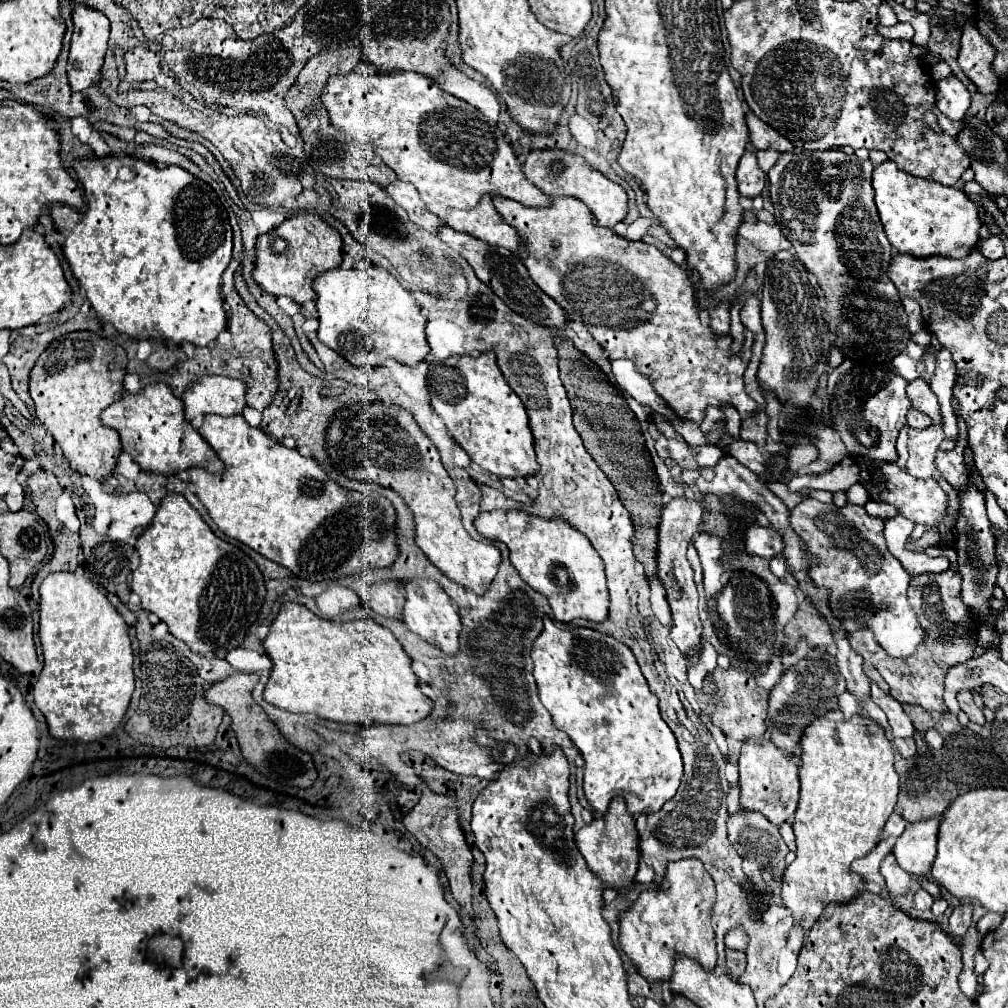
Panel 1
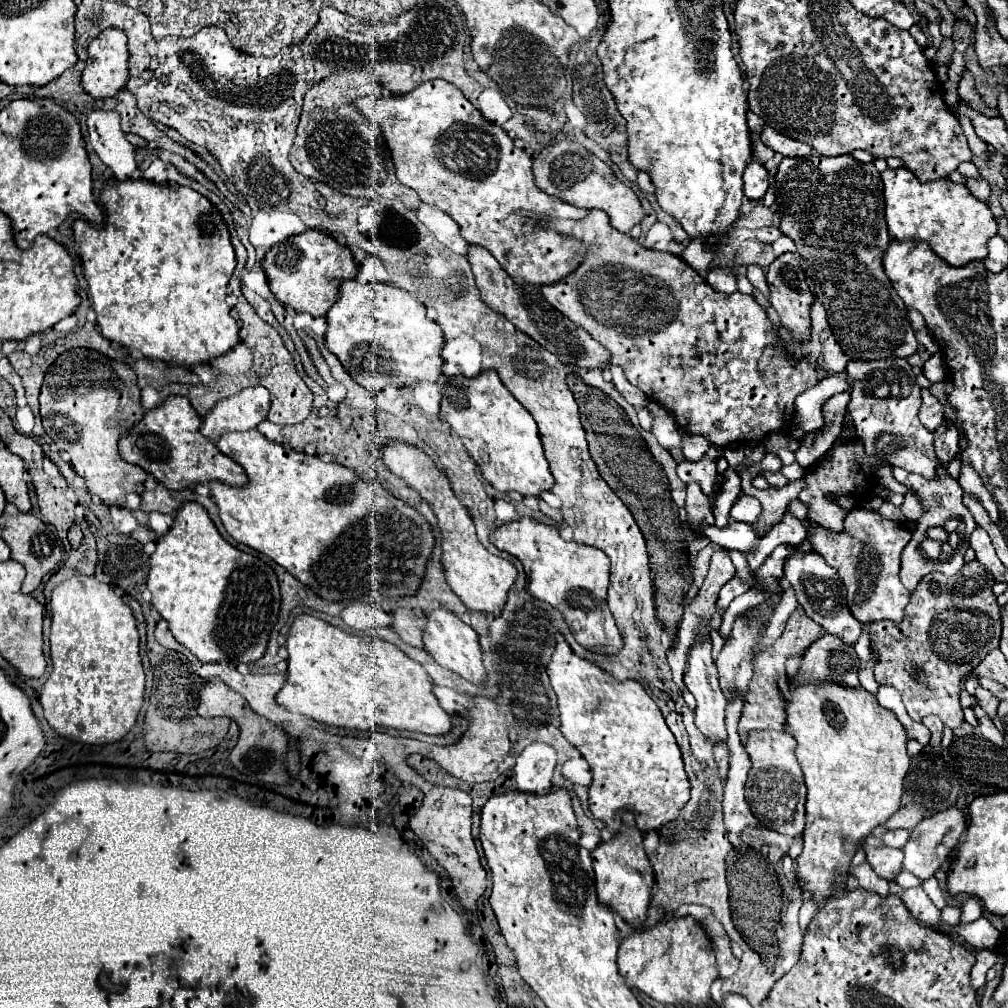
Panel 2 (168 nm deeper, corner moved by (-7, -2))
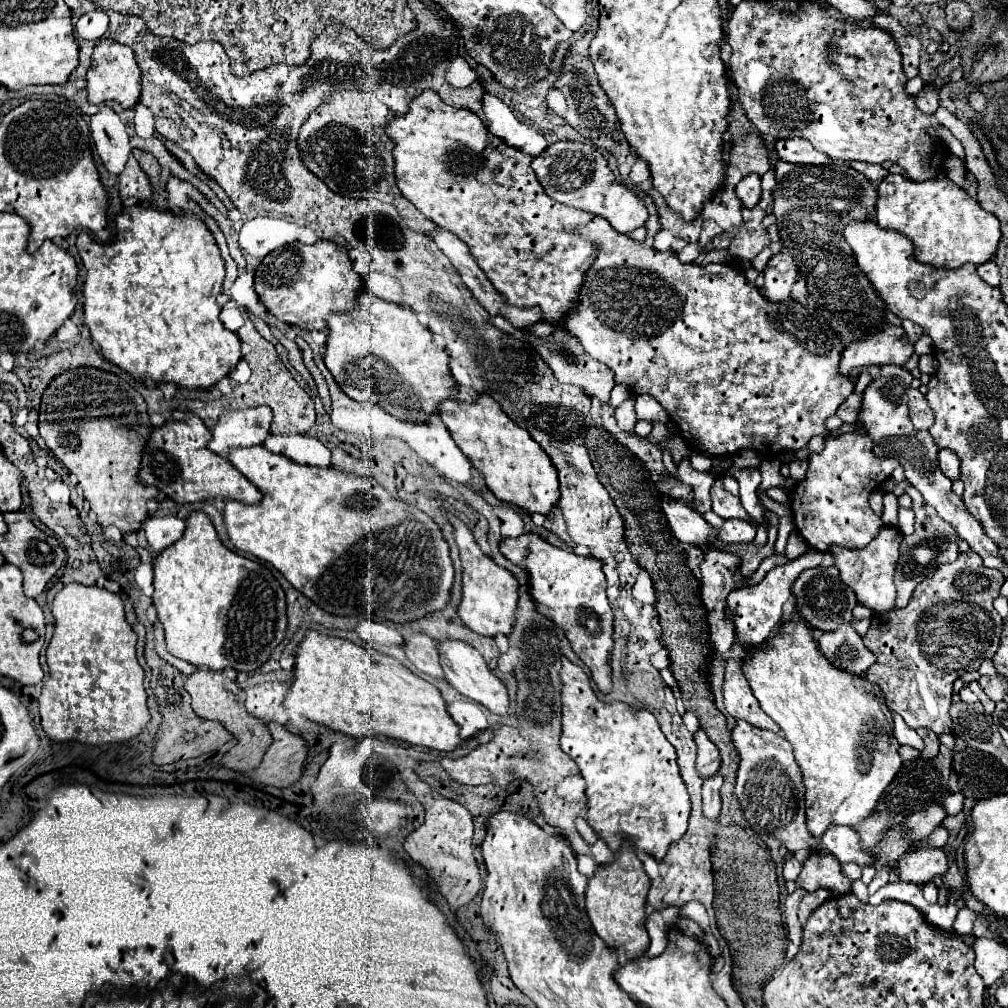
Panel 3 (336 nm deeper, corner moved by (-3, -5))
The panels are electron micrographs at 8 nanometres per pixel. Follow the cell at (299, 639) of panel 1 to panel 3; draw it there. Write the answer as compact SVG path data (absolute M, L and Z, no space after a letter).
M309 631L299 645L295 681L285 707L355 739L385 735L445 753L463 743L459 725L447 713L447 705L433 683L411 673L393 657L317 631Z

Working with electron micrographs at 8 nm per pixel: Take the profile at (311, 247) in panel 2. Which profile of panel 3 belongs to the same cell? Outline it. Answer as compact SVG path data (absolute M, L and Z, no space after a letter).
M319 241L313 245L289 243L271 251L255 271L255 293L265 309L275 315L279 321L297 325L307 331L327 329L327 317L331 313L351 313L357 305L357 295L363 291L363 279L353 271L347 249L333 241Z

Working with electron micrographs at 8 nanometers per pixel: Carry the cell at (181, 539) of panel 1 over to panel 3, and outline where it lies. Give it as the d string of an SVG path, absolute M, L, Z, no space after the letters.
M193 511L187 519L185 535L161 551L153 561L155 593L153 605L159 613L159 621L165 629L167 651L195 667L207 667L211 671L223 671L227 667L235 671L251 673L259 669L273 653L273 649L285 639L287 613L285 593L277 579L259 563L229 551L217 537L211 519L203 511Z

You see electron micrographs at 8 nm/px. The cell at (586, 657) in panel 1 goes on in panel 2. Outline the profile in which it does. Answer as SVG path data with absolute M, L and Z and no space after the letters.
M555 634L557 644L547 666L551 686L559 700L561 734L585 756L591 766L593 782L589 788L589 810L595 818L603 820L607 828L617 832L621 814L629 810L641 832L661 830L663 824L675 820L679 808L689 800L689 778L681 758L681 750L669 726L663 720L659 706L649 698L645 686L639 680L617 680L607 670L591 660L577 656L563 634Z

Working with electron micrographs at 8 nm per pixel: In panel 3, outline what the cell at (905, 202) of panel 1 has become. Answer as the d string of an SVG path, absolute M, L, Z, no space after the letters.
M889 173L877 187L875 221L879 227L895 229L895 231L903 233L905 237L909 237L915 245L915 253L913 253L915 259L919 259L919 263L927 263L933 267L955 269L955 267L965 265L965 263L973 263L973 265L987 263L995 255L999 239L1001 239L999 219L995 219L995 215L983 211L983 207L979 207L979 203L973 197L969 197L965 193L965 189L961 189L959 185L955 185L947 177L917 183L917 181L911 181L903 175Z

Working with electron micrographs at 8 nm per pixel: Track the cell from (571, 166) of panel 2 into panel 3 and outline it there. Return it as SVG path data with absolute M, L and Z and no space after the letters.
M557 141L549 145L547 151L543 151L543 155L537 155L531 167L551 199L555 199L561 205L599 215L607 219L611 227L619 233L631 233L633 229L643 227L649 217L645 203L615 179L607 165L607 159L591 143Z

